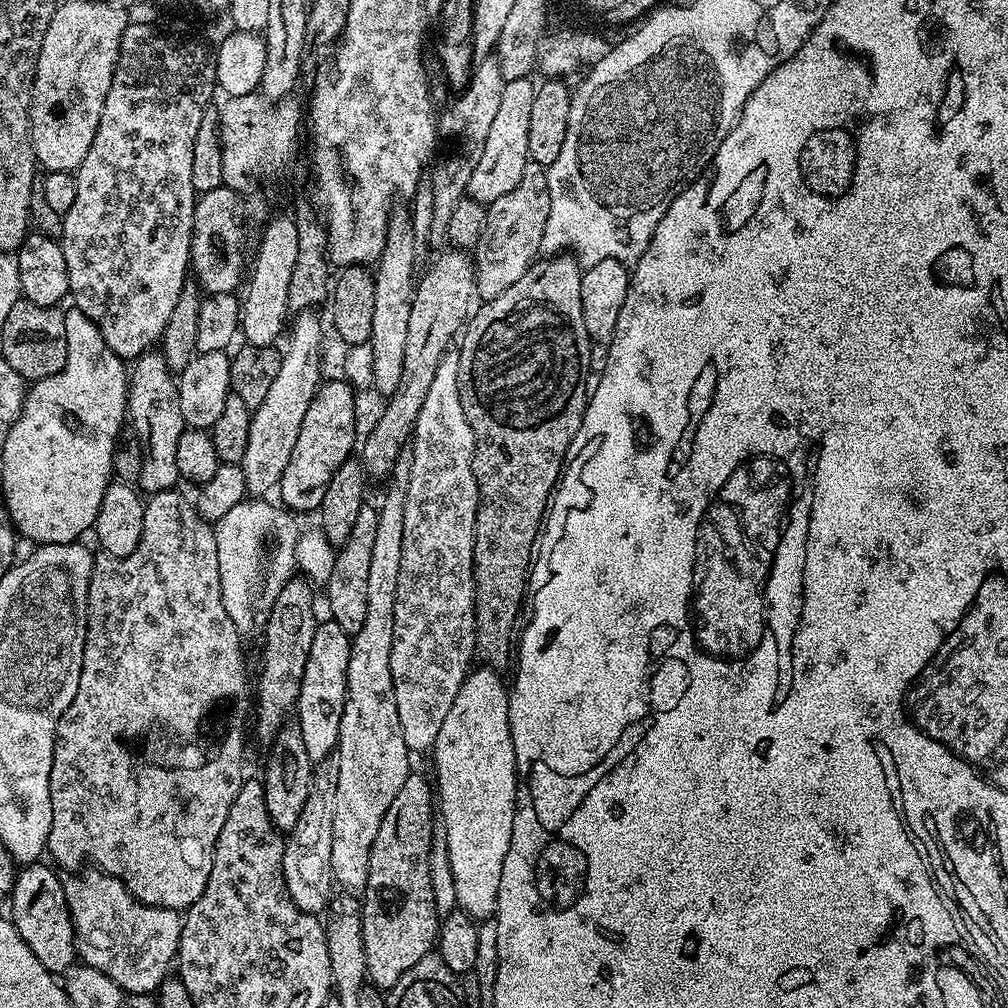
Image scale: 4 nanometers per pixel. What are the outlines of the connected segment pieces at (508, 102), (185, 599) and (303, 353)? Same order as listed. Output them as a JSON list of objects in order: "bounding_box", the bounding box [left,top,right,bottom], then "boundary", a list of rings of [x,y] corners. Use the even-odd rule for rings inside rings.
[{"bounding_box":[467,79,537,206],"boundary":[[[531,79],[509,80],[502,90],[502,99],[490,134],[486,137],[486,146],[482,150],[482,159],[474,169],[468,183],[467,195],[485,206],[492,204],[502,194],[510,194],[518,182],[522,182],[522,170],[528,165],[528,143],[530,142],[530,110],[534,106],[534,94],[537,90]]]},{"bounding_box":[47,490,248,910],"boundary":[[[173,490],[154,492],[147,497],[142,538],[129,556],[100,554],[95,557],[88,587],[88,629],[84,639],[82,674],[79,677],[78,692],[57,726],[53,748],[53,766],[50,768],[49,780],[53,826],[49,832],[47,851],[50,854],[52,852],[57,865],[65,864],[72,868],[68,870],[79,869],[83,860],[93,860],[96,863],[93,865],[99,871],[121,880],[137,900],[159,908],[187,910],[191,904],[198,902],[210,878],[218,834],[222,834],[226,814],[230,814],[230,805],[246,779],[244,724],[240,719],[248,712],[248,672],[244,669],[244,652],[240,649],[242,635],[235,629],[222,606],[217,551],[213,525],[200,517],[195,503],[189,497],[187,500],[180,490]],[[223,696],[228,696],[228,732],[215,732],[208,725],[208,715],[215,710],[216,703]]]},{"bounding_box":[239,314,324,498],"boundary":[[[308,314],[292,328],[292,337],[288,340],[288,349],[283,349],[278,378],[270,386],[266,398],[252,413],[250,422],[250,438],[246,438],[246,454],[240,459],[239,466],[244,472],[246,493],[252,498],[267,497],[267,492],[277,487],[286,470],[286,462],[290,462],[290,454],[294,454],[294,442],[298,442],[298,434],[302,430],[302,418],[306,418],[306,410],[310,402],[316,399],[316,390],[322,383],[320,377],[320,347],[324,344],[324,328],[316,314]]]}]

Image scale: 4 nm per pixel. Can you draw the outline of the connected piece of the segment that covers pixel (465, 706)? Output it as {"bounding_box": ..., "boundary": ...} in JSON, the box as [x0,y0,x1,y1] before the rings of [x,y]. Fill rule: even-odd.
{"bounding_box":[434,666,516,922],"boundary":[[[487,666],[477,667],[469,673],[458,690],[458,698],[454,698],[454,706],[450,706],[450,714],[446,714],[446,722],[442,722],[442,730],[438,730],[434,745],[434,788],[438,793],[438,816],[444,819],[442,834],[450,856],[450,871],[454,874],[454,890],[458,894],[456,906],[477,922],[496,915],[498,886],[510,850],[516,813],[516,755],[508,713],[510,692],[507,687],[504,689],[499,676],[495,669]]]}

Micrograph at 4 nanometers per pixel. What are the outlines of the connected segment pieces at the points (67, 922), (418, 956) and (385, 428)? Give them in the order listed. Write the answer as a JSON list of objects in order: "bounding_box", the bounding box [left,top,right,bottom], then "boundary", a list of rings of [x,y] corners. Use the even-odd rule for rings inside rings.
[{"bounding_box":[10,862,77,974],"boundary":[[[35,862],[17,871],[16,884],[12,887],[10,897],[10,919],[26,946],[34,950],[34,958],[38,958],[48,972],[63,974],[73,967],[77,959],[76,929],[72,926],[61,877],[56,877],[57,869],[52,868],[47,868],[44,862]]]},{"bounding_box":[358,770,441,988],"boundary":[[[416,770],[409,771],[406,782],[402,782],[402,790],[398,790],[394,802],[390,802],[390,810],[386,810],[382,818],[382,826],[378,826],[374,846],[370,846],[368,877],[362,893],[364,905],[358,909],[365,970],[373,988],[393,988],[398,978],[402,978],[414,962],[422,962],[422,958],[429,955],[437,943],[441,917],[437,916],[434,906],[434,886],[430,886],[430,846],[434,835],[432,816],[434,820],[434,788],[429,777],[427,780]]]},{"bounding_box":[358,250,478,477],"boundary":[[[444,250],[437,256],[440,257],[436,265],[414,284],[410,322],[406,326],[406,358],[402,358],[402,378],[387,397],[388,405],[373,422],[364,445],[362,440],[358,448],[358,459],[369,477],[391,477],[402,446],[407,445],[414,435],[416,419],[422,410],[422,402],[426,402],[426,393],[434,383],[434,374],[438,374],[438,366],[447,355],[452,338],[456,331],[457,334],[461,331],[478,300],[473,257],[464,250]]]}]

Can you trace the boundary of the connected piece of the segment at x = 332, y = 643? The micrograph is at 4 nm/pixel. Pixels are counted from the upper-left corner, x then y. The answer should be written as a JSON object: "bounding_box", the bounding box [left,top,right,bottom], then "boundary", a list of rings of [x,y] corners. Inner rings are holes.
{"bounding_box":[295,618,352,762],"boundary":[[[331,618],[317,623],[314,642],[310,642],[310,654],[306,658],[306,670],[302,674],[300,697],[296,700],[295,719],[302,730],[302,742],[306,742],[306,754],[319,762],[337,751],[342,726],[342,710],[348,700],[348,667],[352,642]]]}

